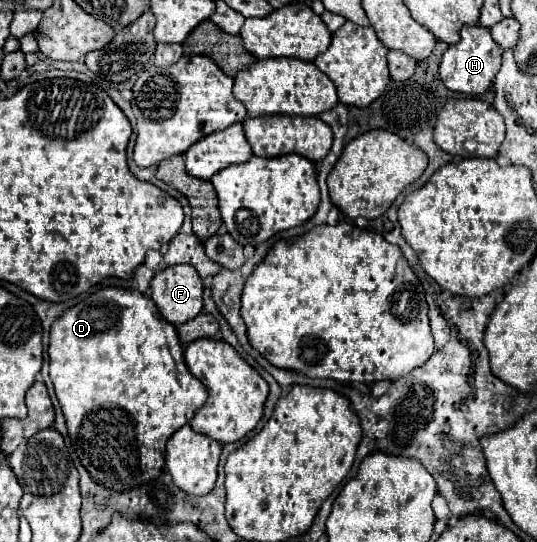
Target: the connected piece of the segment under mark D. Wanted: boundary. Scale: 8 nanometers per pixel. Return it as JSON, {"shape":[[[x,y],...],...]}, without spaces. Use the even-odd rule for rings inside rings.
{"shape":[[[103,287],[63,311],[51,325],[49,359],[49,375],[73,447],[91,477],[113,491],[127,491],[155,479],[163,469],[167,439],[189,423],[209,397],[205,385],[189,373],[183,361],[175,325],[161,317],[153,299],[135,289]]]}

